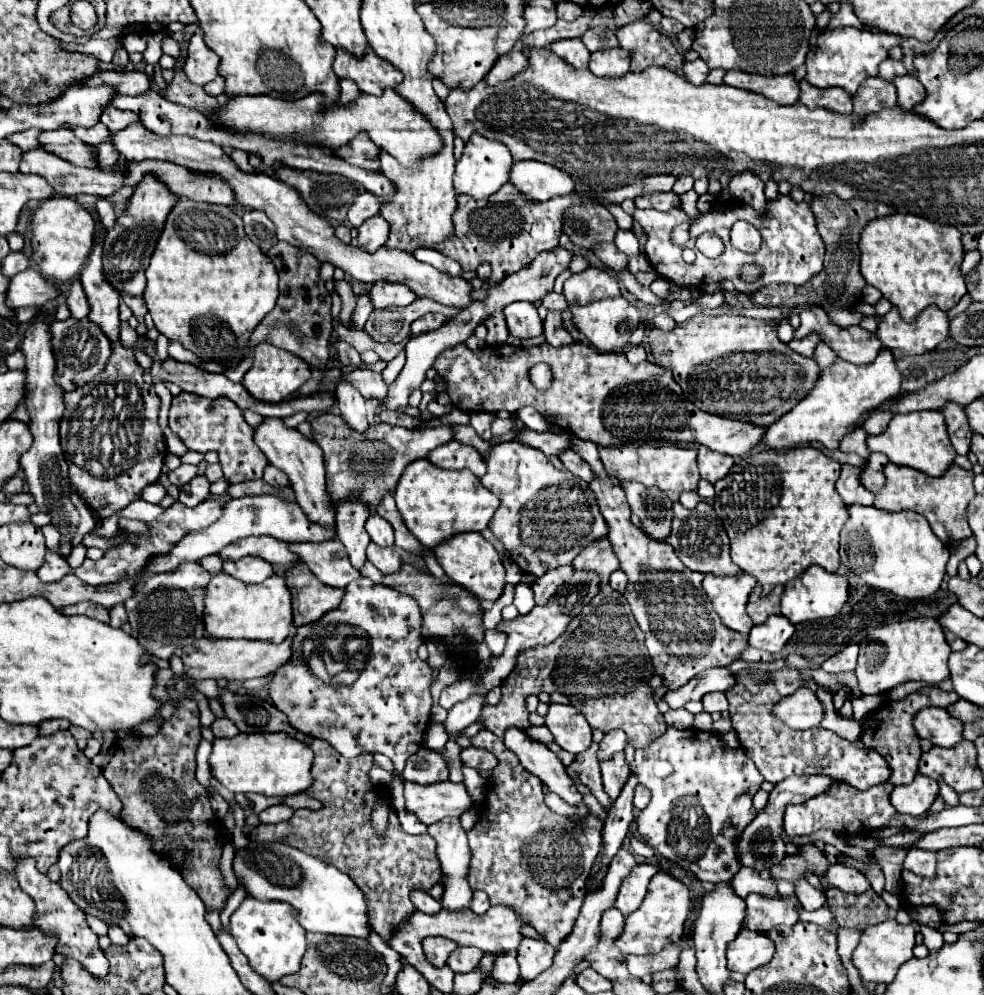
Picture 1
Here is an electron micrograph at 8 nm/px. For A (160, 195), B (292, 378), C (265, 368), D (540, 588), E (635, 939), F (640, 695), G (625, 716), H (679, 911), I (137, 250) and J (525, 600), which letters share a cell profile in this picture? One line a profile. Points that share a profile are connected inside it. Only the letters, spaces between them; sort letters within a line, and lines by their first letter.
A I
B C
D
E H
F G
J

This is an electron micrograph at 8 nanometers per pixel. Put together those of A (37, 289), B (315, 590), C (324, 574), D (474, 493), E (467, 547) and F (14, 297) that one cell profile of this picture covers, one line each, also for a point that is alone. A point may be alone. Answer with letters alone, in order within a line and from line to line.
A F
B
C
D
E

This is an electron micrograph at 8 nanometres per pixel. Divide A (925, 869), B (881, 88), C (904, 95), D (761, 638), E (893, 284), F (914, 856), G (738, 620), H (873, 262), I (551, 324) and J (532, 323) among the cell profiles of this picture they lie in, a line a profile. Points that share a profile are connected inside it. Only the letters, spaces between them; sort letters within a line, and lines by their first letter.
A F
B
C
D
E H
G
I
J

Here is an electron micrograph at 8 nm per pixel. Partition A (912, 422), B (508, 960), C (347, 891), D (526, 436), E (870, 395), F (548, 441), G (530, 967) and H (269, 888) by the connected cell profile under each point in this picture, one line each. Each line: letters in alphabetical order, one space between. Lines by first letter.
A
B
C H
D F
E
G

